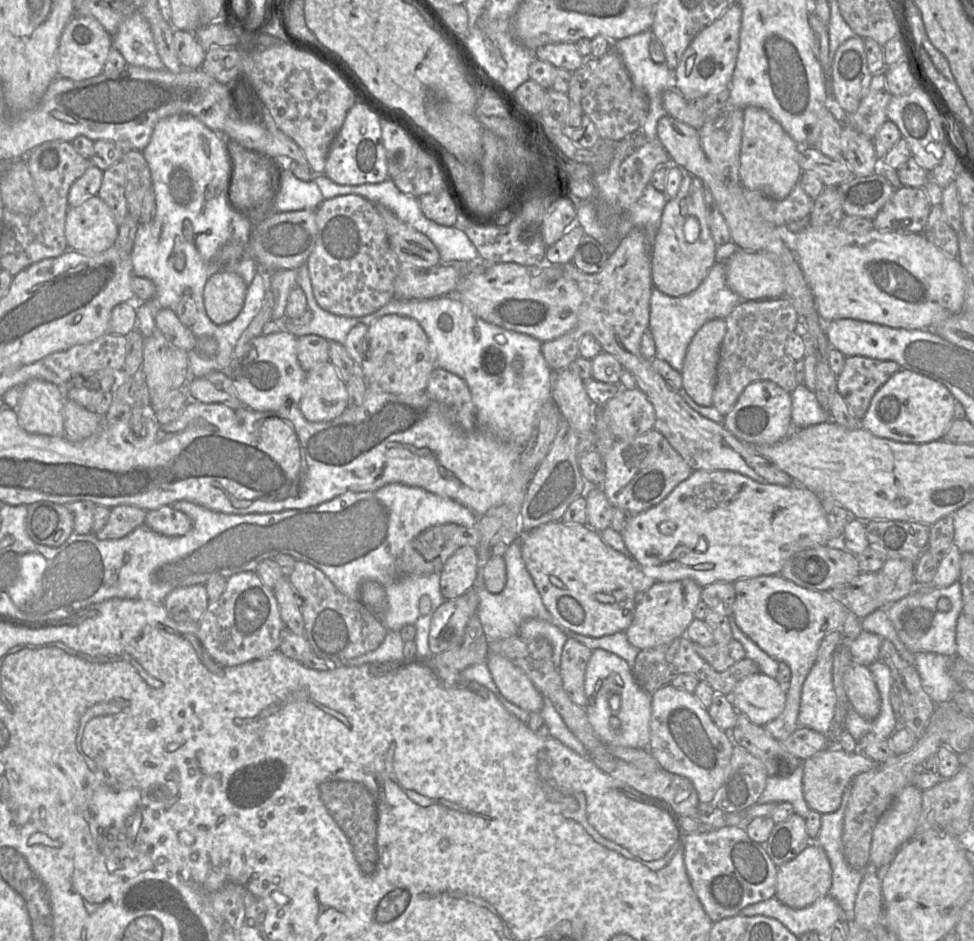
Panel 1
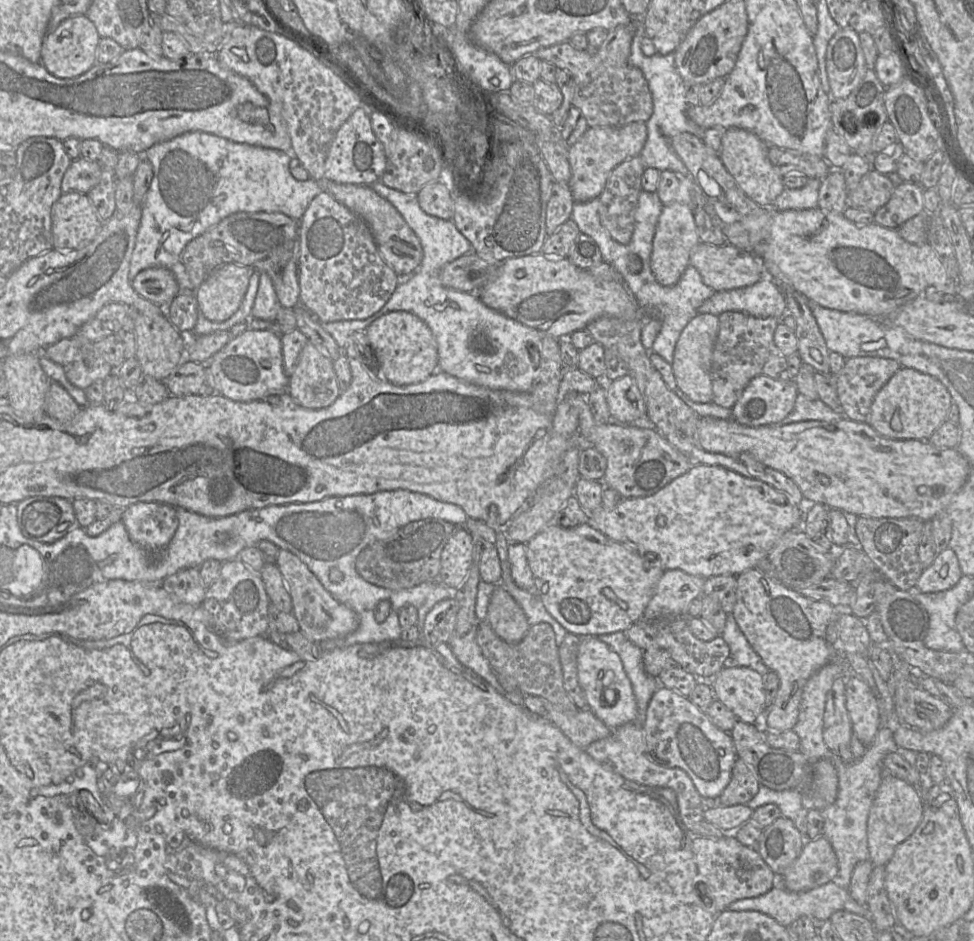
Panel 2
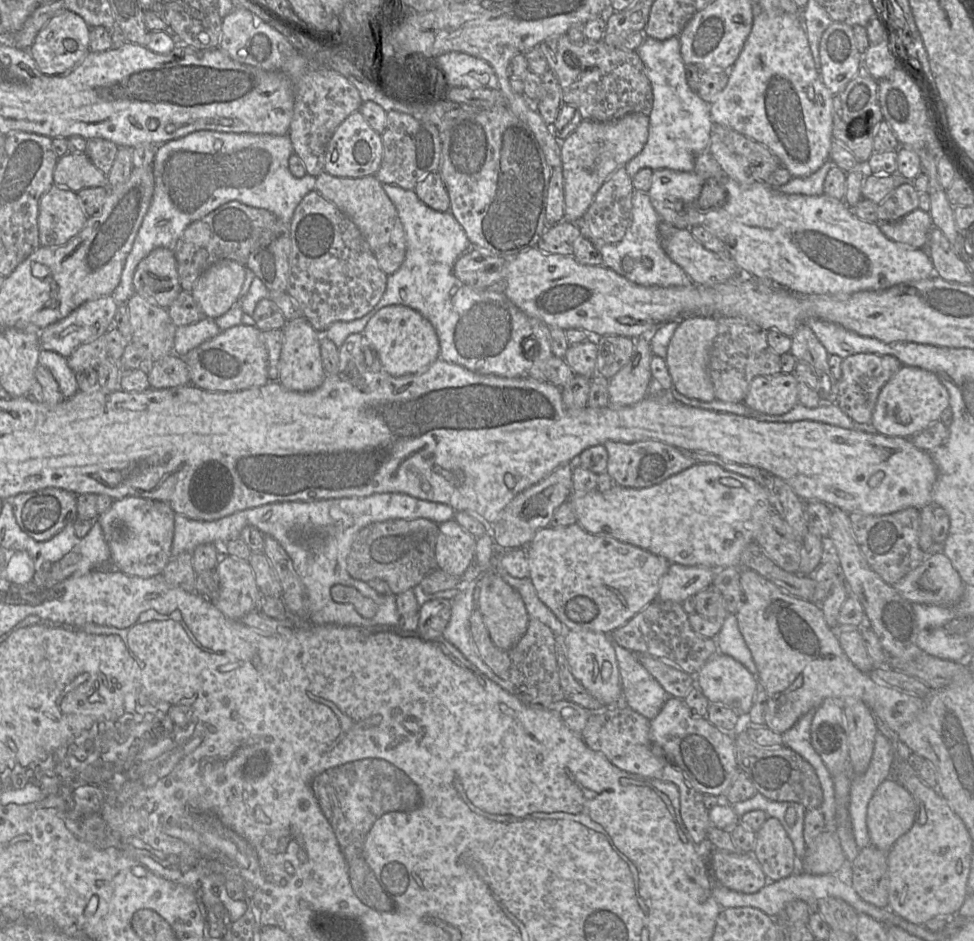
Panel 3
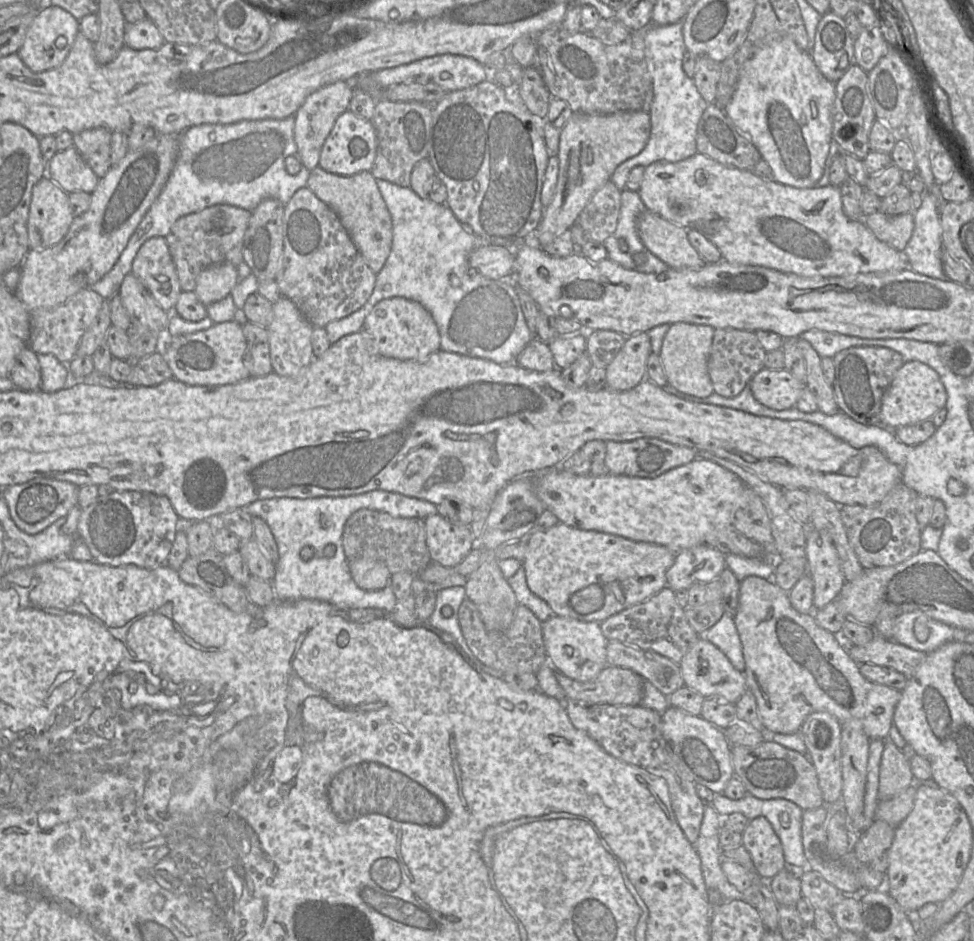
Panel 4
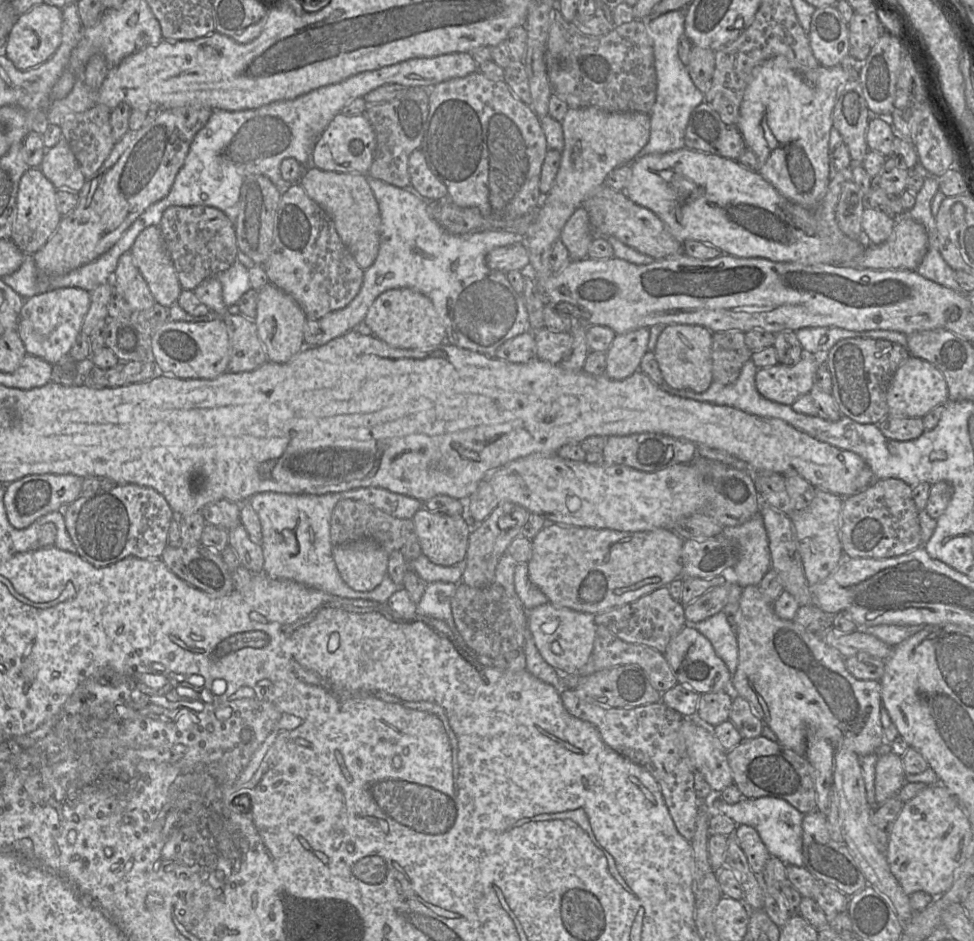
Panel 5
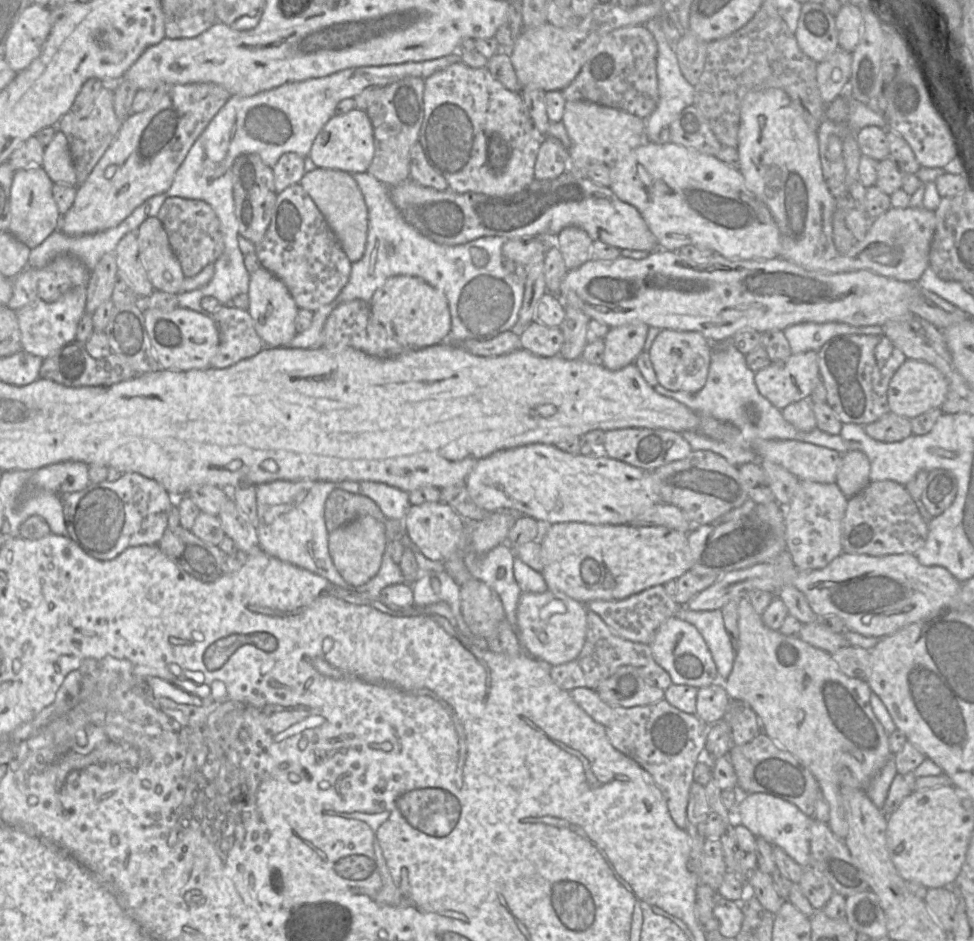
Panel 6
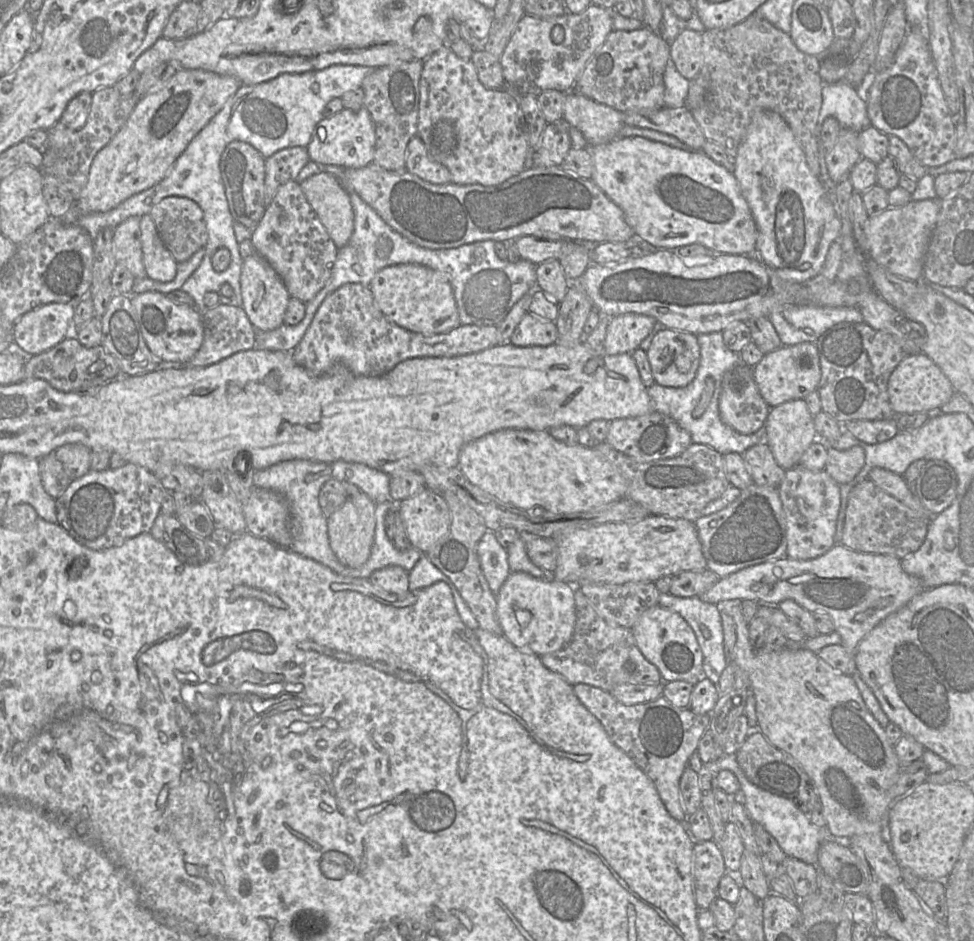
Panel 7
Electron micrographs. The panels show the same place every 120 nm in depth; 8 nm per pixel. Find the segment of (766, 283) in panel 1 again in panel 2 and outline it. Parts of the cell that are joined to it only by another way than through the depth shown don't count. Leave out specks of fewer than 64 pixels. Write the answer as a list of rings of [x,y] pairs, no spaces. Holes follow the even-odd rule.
[[[700,241],[691,251],[689,262],[698,270],[703,283],[714,291],[751,286],[765,276],[763,265],[755,255],[728,243],[714,246]]]

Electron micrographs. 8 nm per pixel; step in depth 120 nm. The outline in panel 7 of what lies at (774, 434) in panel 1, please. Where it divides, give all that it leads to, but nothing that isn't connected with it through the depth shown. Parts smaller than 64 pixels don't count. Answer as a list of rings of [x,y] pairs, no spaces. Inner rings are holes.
[[[802,342],[781,347],[764,354],[763,358],[753,367],[753,378],[760,395],[770,408],[784,402],[805,399],[812,391],[817,390],[821,379],[819,353],[813,342]]]

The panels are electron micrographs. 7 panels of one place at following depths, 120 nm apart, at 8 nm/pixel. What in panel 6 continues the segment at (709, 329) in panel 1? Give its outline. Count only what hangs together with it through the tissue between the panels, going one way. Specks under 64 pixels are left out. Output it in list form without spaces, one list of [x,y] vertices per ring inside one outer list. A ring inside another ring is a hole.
[[[662,329],[649,350],[658,383],[671,391],[696,393],[706,383],[712,355],[712,343],[696,331]]]

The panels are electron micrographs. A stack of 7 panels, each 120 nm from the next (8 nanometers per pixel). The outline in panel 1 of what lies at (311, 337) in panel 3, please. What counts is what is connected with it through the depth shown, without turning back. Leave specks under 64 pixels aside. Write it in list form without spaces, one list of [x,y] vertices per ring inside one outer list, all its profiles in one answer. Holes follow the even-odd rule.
[[[330,361],[307,372],[298,405],[307,421],[331,421],[346,410],[347,403],[346,385]]]

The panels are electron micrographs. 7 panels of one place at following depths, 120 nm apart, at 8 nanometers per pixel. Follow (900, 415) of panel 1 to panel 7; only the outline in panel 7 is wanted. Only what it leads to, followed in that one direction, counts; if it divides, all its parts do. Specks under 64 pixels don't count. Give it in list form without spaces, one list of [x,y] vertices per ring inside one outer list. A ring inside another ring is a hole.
[[[924,353],[908,354],[894,369],[888,381],[890,405],[895,415],[921,412],[939,413],[941,412],[941,407],[950,401],[954,393],[954,387],[948,377],[943,373],[939,366]]]

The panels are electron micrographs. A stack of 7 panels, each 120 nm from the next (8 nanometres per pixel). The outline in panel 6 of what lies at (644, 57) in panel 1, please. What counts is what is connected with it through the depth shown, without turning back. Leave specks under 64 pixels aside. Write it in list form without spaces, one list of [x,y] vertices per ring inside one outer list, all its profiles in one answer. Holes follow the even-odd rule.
[[[660,18],[650,19],[645,23],[645,27],[654,36],[657,46],[657,80],[659,101],[655,110],[646,119],[646,141],[660,142],[660,133],[663,128],[668,128],[673,120],[688,106],[694,103],[694,86],[692,86],[683,76],[675,51],[668,44],[665,34],[661,28]]]

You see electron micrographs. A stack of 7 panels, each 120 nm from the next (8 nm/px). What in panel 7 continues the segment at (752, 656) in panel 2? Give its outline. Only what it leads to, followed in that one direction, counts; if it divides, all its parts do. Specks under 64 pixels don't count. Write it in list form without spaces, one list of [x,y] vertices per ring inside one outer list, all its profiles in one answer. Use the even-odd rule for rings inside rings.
[[[660,593],[658,605],[678,613],[692,628],[703,654],[704,674],[706,678],[719,686],[721,673],[728,663],[724,653],[723,629],[718,606],[703,601],[699,596],[678,597],[670,593]]]

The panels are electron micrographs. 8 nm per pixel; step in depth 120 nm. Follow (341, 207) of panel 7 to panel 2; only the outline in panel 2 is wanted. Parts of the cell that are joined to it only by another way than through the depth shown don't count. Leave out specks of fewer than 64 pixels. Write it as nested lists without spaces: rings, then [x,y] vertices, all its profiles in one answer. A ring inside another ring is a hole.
[[[326,179],[323,191],[327,191],[367,223],[380,255],[400,278],[409,277],[417,270],[423,259],[420,240],[389,201],[379,196],[369,185],[340,184]]]

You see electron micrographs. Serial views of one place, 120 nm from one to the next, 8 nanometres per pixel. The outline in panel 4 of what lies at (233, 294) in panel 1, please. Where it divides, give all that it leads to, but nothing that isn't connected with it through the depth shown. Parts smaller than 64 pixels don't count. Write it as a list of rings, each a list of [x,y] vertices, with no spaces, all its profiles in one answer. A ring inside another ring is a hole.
[[[220,263],[199,274],[194,292],[206,307],[230,295],[237,283],[237,267],[230,263]]]

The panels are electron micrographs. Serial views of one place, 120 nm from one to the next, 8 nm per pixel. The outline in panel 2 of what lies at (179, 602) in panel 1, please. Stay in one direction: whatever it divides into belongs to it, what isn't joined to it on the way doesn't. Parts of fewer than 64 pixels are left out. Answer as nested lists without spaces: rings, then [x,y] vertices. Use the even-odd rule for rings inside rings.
[[[195,567],[182,569],[168,576],[162,581],[162,587],[176,600],[192,606],[201,606],[207,589]]]

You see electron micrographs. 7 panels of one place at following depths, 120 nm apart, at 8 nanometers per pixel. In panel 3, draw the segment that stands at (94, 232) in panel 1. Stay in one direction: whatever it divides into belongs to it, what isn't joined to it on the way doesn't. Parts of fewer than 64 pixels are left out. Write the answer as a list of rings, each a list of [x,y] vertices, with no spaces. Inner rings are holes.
[[[52,185],[39,200],[40,245],[58,247],[66,244],[83,229],[87,219],[76,192]]]

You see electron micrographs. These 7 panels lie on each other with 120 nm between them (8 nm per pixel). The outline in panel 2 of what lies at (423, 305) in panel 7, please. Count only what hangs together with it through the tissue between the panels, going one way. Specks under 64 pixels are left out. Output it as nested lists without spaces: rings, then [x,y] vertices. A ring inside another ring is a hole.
[[[392,311],[375,320],[366,329],[369,342],[380,361],[380,376],[396,386],[425,381],[438,370],[437,342],[430,328],[416,315]]]

